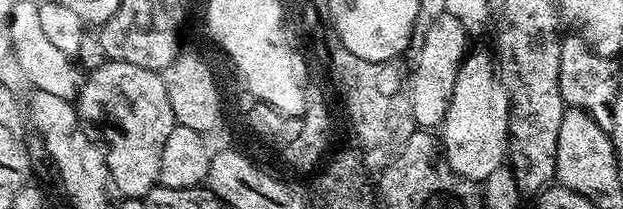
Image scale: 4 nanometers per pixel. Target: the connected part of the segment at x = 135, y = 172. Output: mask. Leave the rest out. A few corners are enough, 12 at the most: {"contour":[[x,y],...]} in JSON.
{"contour":[[106,60],[81,116],[141,189],[178,126],[165,78]]}

